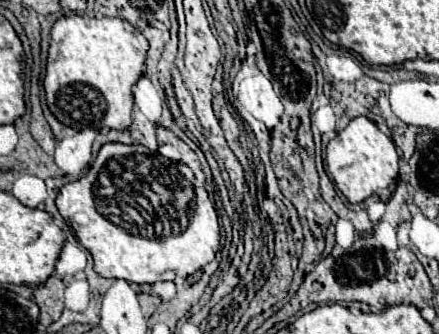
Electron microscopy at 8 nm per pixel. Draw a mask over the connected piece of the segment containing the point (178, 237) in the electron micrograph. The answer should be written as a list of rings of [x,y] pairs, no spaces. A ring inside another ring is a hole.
[[[138,143],[102,145],[90,171],[60,189],[56,207],[60,215],[70,221],[78,243],[92,253],[94,271],[108,279],[126,279],[130,283],[150,285],[158,281],[174,281],[174,277],[188,277],[202,269],[214,259],[220,247],[218,215],[204,185],[196,181],[194,173],[184,163],[170,161],[158,151],[150,151]]]

